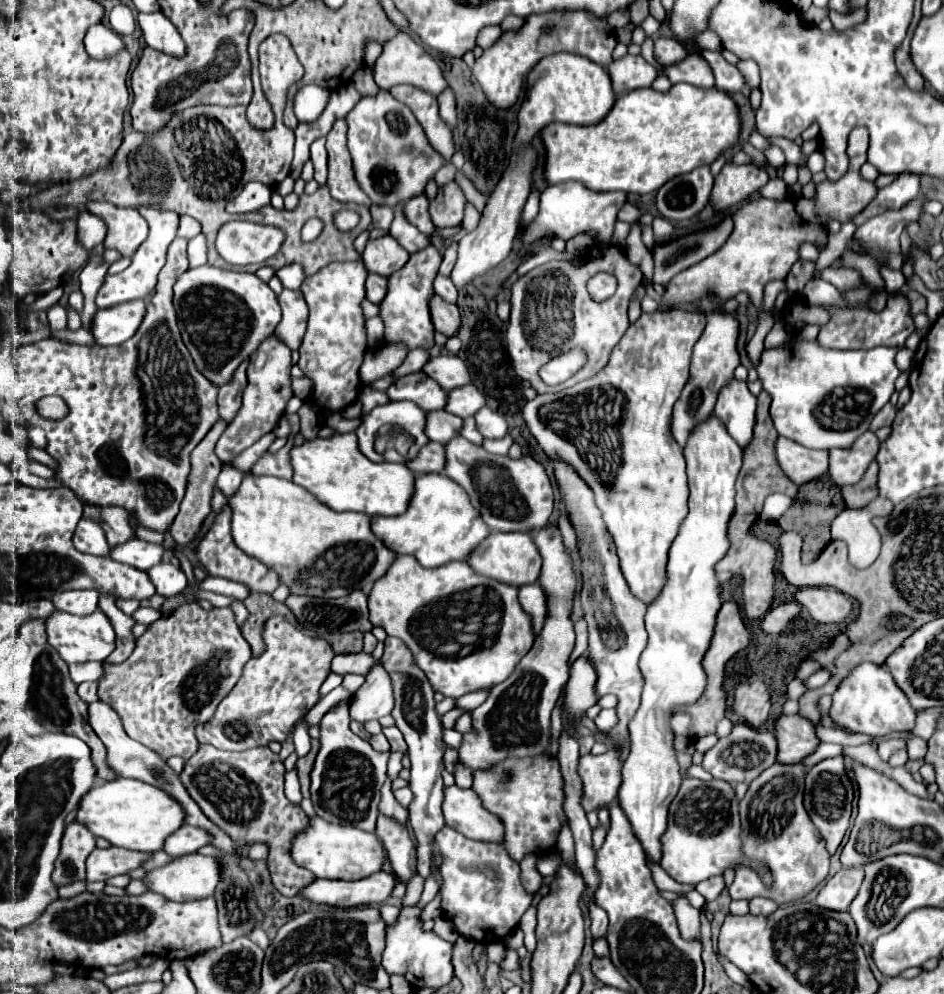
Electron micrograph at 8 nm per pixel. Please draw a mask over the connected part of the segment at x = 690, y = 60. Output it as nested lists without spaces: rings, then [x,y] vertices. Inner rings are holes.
[[[702,54],[698,56],[686,56],[682,62],[676,62],[672,66],[666,66],[666,76],[672,84],[688,82],[698,88],[710,88],[714,86],[714,74],[710,72],[710,64],[702,60]]]

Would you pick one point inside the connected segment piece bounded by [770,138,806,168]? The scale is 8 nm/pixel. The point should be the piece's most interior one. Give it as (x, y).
(794, 155)

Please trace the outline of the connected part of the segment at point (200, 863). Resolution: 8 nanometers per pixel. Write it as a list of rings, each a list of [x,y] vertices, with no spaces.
[[[188,854],[188,856],[176,858],[174,862],[170,862],[164,868],[148,872],[144,882],[148,884],[148,888],[152,892],[158,892],[168,900],[190,902],[190,900],[202,900],[202,898],[214,896],[214,888],[220,882],[220,874],[222,874],[222,862],[218,858],[202,856],[202,854]]]

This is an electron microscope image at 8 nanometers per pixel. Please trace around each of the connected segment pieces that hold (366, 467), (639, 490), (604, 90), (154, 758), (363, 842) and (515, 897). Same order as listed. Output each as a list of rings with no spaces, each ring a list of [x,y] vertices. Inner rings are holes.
[[[354,432],[350,434],[334,434],[332,438],[316,438],[312,442],[304,442],[298,448],[292,448],[292,466],[294,466],[294,482],[312,492],[320,502],[330,506],[332,510],[344,512],[364,512],[370,516],[398,516],[400,512],[406,512],[410,506],[410,496],[414,494],[414,472],[404,462],[382,462],[374,464],[372,460],[366,460],[358,448],[358,438]]]
[[[674,308],[670,312],[642,314],[612,348],[608,364],[598,374],[558,394],[536,396],[522,408],[530,432],[546,454],[570,464],[594,492],[596,506],[602,510],[602,520],[614,538],[622,574],[632,594],[646,606],[650,606],[668,584],[668,550],[688,512],[684,456],[670,434],[670,414],[688,380],[692,348],[704,326],[706,316],[700,312]]]
[[[566,52],[552,54],[550,58],[542,58],[536,64],[536,68],[528,74],[526,100],[522,102],[518,114],[520,128],[514,142],[530,140],[546,124],[552,122],[580,124],[580,126],[598,124],[608,116],[614,102],[616,102],[616,94],[612,88],[612,80],[602,66],[576,54],[566,54]]]
[[[92,702],[90,704],[90,726],[94,728],[94,732],[98,734],[98,738],[104,742],[104,746],[106,746],[106,750],[108,750],[108,764],[110,764],[110,768],[114,768],[114,772],[118,772],[120,776],[126,776],[126,778],[136,778],[136,780],[142,780],[142,782],[146,782],[146,784],[152,784],[152,786],[156,786],[156,788],[160,788],[160,790],[164,790],[164,792],[168,792],[172,798],[176,798],[180,804],[182,804],[182,808],[186,810],[186,824],[190,824],[190,826],[200,826],[200,828],[206,828],[206,830],[210,830],[216,838],[214,838],[214,846],[218,846],[218,848],[222,848],[222,850],[226,850],[226,852],[234,852],[234,842],[230,840],[230,836],[226,836],[220,828],[216,828],[204,814],[202,814],[202,810],[198,808],[198,804],[188,796],[188,792],[186,792],[186,788],[182,786],[182,782],[178,780],[178,774],[174,774],[168,766],[166,766],[166,762],[156,754],[156,752],[152,752],[150,748],[146,748],[144,744],[138,744],[136,740],[132,740],[130,736],[126,736],[126,730],[122,728],[122,720],[116,716],[116,712],[108,706],[108,704],[102,704],[102,702]]]
[[[322,818],[310,820],[310,828],[294,838],[292,858],[298,866],[308,868],[318,878],[332,880],[360,880],[384,868],[388,856],[376,834],[362,832],[358,828],[346,828],[338,824],[328,824]]]
[[[444,826],[436,834],[436,846],[442,854],[442,910],[458,934],[470,936],[482,944],[508,936],[532,902],[532,894],[520,886],[518,862],[510,858],[504,846],[470,840],[450,826]]]

